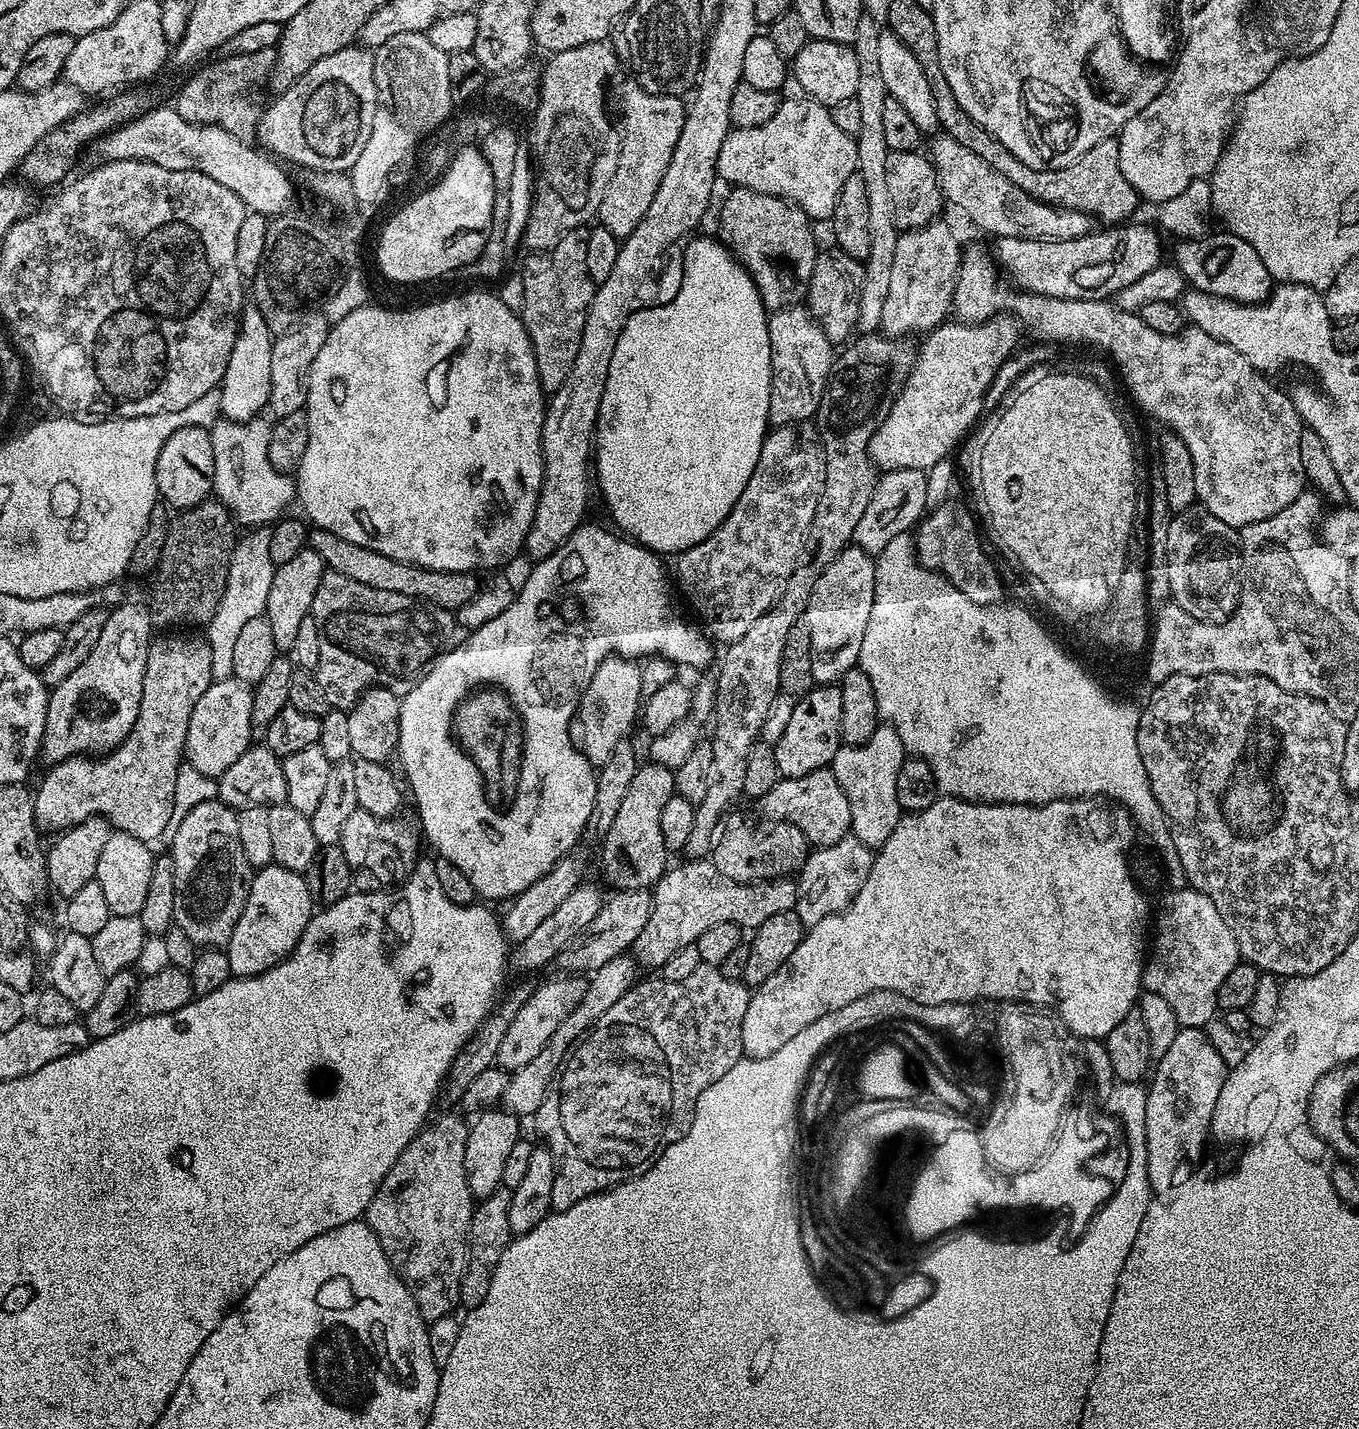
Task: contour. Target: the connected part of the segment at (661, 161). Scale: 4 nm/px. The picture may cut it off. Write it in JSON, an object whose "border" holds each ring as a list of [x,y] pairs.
{"border":[[[628,78],[624,84],[624,128],[620,138],[620,153],[614,178],[610,178],[610,186],[606,186],[606,194],[602,194],[598,213],[599,227],[610,230],[617,238],[628,236],[642,222],[646,210],[650,210],[650,202],[654,202],[654,194],[662,182],[662,174],[666,174],[666,166],[670,166],[670,158],[678,146],[678,134],[684,125],[686,104],[680,96],[659,96],[650,94],[641,88],[635,79]]]}

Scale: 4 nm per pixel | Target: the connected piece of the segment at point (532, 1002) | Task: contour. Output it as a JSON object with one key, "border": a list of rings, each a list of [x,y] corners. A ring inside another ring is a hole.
{"border":[[[560,974],[557,980],[548,980],[545,984],[536,984],[532,992],[522,1002],[518,1014],[514,1014],[514,1022],[506,1026],[506,1034],[502,1037],[502,1046],[498,1046],[496,1064],[509,1074],[513,1074],[520,1067],[526,1066],[547,1044],[547,1040],[559,1024],[586,994],[588,980],[580,974]]]}

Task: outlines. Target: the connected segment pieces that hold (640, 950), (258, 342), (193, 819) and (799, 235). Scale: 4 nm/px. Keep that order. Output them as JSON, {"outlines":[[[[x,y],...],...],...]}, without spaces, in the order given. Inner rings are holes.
{"outlines":[[[[692,858],[684,863],[688,864],[680,864],[677,868],[675,866],[669,867],[665,871],[664,877],[651,889],[652,913],[650,914],[650,922],[646,922],[646,930],[642,930],[642,934],[638,934],[634,945],[635,959],[643,967],[645,964],[652,970],[659,970],[666,962],[666,958],[670,958],[670,954],[682,950],[682,946],[695,944],[700,935],[705,934],[706,930],[718,923],[734,923],[740,925],[744,930],[754,930],[758,926],[762,926],[762,922],[766,922],[766,918],[774,918],[774,914],[791,912],[796,907],[798,884],[795,879],[781,878],[771,882],[739,884],[718,874],[711,859]]],[[[254,306],[245,307],[240,314],[240,329],[236,331],[234,350],[226,362],[226,374],[218,389],[220,416],[225,420],[243,422],[255,420],[268,407],[270,398],[270,354],[274,334],[266,326],[266,318]]],[[[219,799],[202,802],[202,806],[194,806],[194,810],[182,818],[182,826],[178,826],[178,834],[174,834],[174,842],[170,845],[174,862],[174,924],[186,930],[189,938],[201,949],[223,949],[228,945],[230,934],[234,934],[234,926],[238,926],[238,918],[246,906],[248,885],[254,875],[254,870],[246,862],[246,854],[242,854],[236,813],[237,809],[229,808]]],[[[749,188],[731,189],[732,193],[720,204],[720,233],[718,239],[738,263],[743,266],[754,279],[754,272],[762,274],[768,270],[766,260],[782,260],[782,262],[798,262],[800,278],[814,274],[814,262],[818,245],[812,233],[813,221],[797,204],[789,204],[787,200],[762,194]],[[768,256],[789,256],[789,258],[768,258]]]]}

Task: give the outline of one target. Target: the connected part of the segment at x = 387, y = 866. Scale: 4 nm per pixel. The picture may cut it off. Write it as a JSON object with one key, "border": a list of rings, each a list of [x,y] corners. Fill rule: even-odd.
{"border":[[[359,807],[354,810],[354,814],[350,814],[346,826],[342,826],[342,838],[339,845],[342,854],[346,854],[346,862],[350,862],[352,882],[359,891],[382,892],[403,884],[411,876],[412,871],[416,869],[417,860],[422,856],[422,852],[420,852],[422,840],[417,829],[413,828],[408,824],[403,824],[400,818],[378,818]]]}

